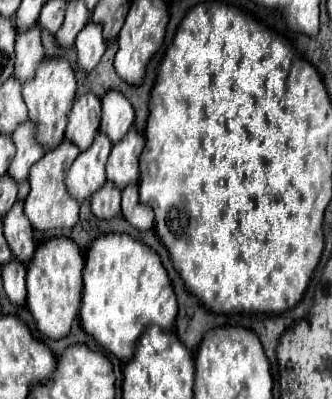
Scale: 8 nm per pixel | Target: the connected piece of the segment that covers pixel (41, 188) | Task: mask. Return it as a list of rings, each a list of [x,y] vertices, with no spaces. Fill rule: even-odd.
[[[68,139],[62,141],[56,149],[48,151],[32,169],[30,169],[30,193],[24,199],[24,213],[30,219],[32,227],[38,231],[48,231],[48,229],[72,229],[78,223],[78,201],[70,195],[66,187],[66,171],[72,165],[72,161],[80,155],[80,149],[70,143]]]

